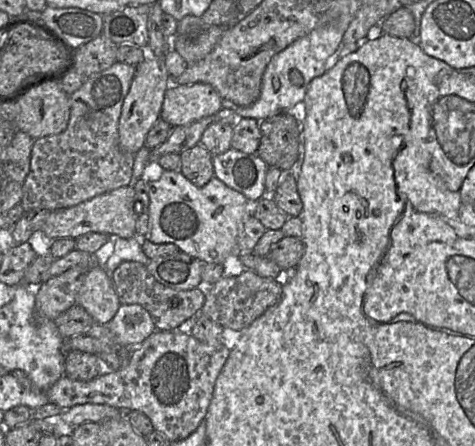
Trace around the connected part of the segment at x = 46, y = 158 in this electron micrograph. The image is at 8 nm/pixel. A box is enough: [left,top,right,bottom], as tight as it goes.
[20,62,135,211]

